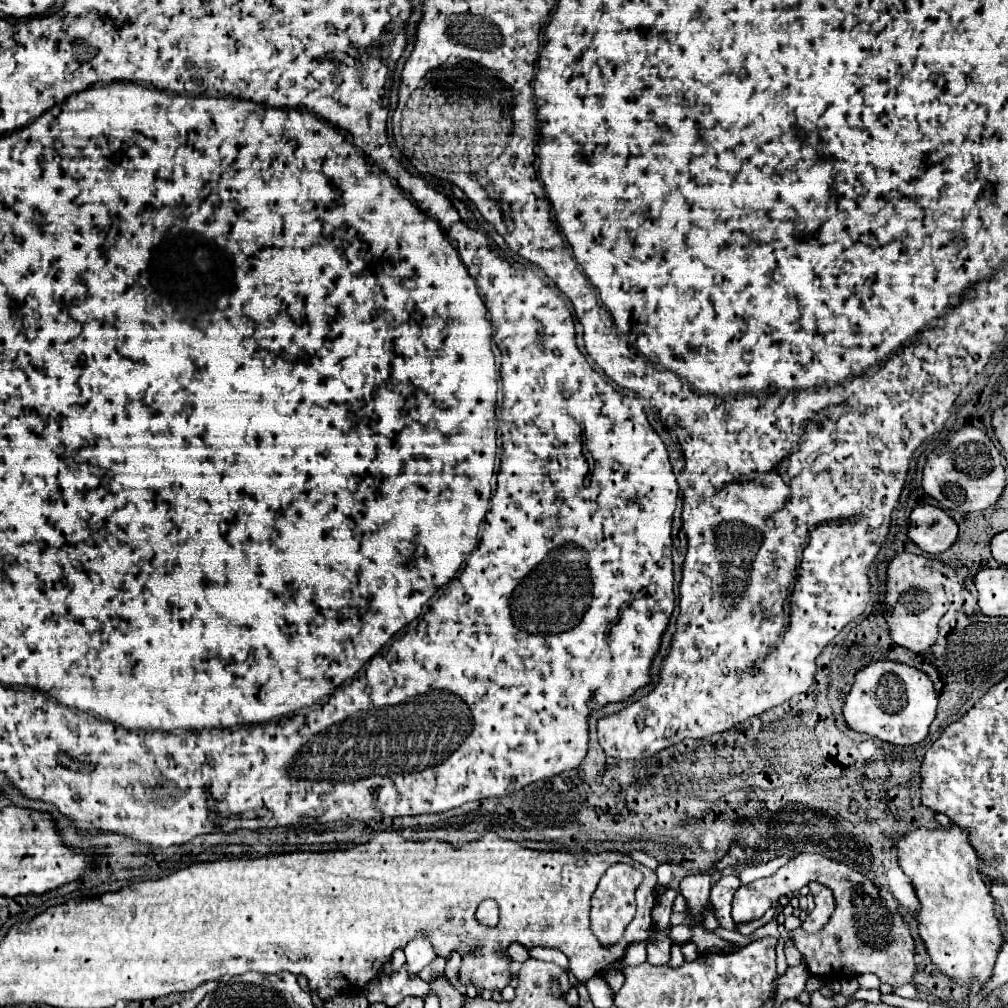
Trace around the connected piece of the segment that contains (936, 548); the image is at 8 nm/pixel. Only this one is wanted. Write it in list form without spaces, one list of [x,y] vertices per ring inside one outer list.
[[[917,506],[909,516],[907,536],[923,552],[939,554],[957,540],[957,524],[941,508]]]

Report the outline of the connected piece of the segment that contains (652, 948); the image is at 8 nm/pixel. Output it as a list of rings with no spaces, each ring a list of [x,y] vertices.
[[[653,934],[653,938],[647,942],[647,962],[653,966],[667,964],[669,962],[669,950],[671,940],[667,934]]]

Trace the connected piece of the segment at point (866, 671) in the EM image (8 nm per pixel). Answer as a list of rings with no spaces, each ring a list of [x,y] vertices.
[[[877,660],[855,674],[855,684],[845,698],[843,720],[847,728],[881,742],[895,746],[913,746],[925,740],[935,718],[935,710],[937,696],[927,674],[907,664]]]

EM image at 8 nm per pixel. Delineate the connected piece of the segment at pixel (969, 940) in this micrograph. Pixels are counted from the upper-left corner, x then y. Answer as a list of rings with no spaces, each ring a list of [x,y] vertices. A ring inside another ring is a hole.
[[[959,826],[939,828],[939,832],[915,828],[915,832],[897,842],[897,850],[899,866],[911,878],[921,902],[917,916],[919,934],[931,962],[953,982],[961,986],[977,982],[983,988],[993,976],[993,966],[1005,938],[997,918],[997,904],[979,874],[979,858],[967,834]]]

